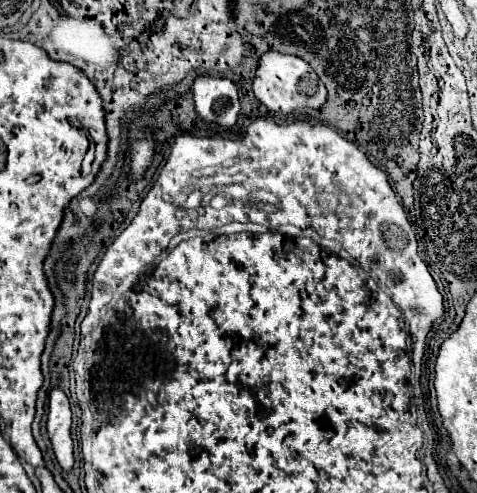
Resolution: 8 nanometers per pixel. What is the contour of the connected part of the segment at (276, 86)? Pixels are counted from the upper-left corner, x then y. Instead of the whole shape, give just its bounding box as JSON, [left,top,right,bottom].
[252,50,326,114]

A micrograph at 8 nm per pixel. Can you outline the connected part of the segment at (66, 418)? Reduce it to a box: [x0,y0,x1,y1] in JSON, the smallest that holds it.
[48,388,74,470]

